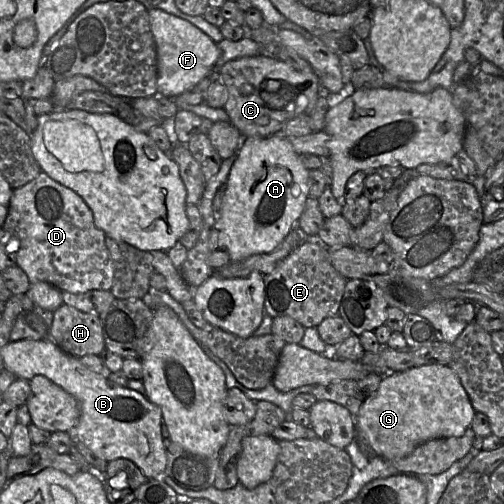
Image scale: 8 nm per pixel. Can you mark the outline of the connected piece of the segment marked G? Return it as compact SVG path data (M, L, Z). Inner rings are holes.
M415 366L383 376L378 389L360 407L357 432L376 455L396 460L426 441L461 437L471 427L475 413L460 378L449 366Z

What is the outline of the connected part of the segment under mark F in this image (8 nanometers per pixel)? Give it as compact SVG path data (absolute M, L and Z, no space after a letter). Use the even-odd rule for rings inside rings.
M150 9L148 14L156 43L157 93L165 97L177 97L192 90L215 70L221 51L217 43L190 22L161 9Z

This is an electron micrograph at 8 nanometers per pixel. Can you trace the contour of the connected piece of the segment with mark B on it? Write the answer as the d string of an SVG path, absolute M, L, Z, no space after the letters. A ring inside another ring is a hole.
M48 330L48 336L46 338L43 338L41 340L19 340L19 341L14 341L14 342L9 342L5 346L2 347L1 349L1 357L4 363L4 368L14 374L17 378L20 379L25 379L25 380L30 380L36 375L43 375L46 378L48 378L50 381L53 383L57 384L60 386L62 389L64 389L66 392L74 396L79 404L80 404L80 410L81 410L81 415L79 418L79 422L75 427L76 431L76 437L78 438L79 441L81 441L83 444L85 444L88 448L90 448L94 453L96 453L100 458L106 460L106 461L112 461L115 459L119 458L125 458L129 459L132 462L134 462L143 472L143 474L148 478L148 479L161 479L161 475L164 473L165 468L166 468L166 463L167 463L167 457L166 457L166 450L165 446L163 443L163 437L161 433L161 424L163 421L163 416L161 409L152 403L148 397L147 394L146 396L143 396L139 392L132 390L128 387L121 387L113 382L111 382L109 379L104 378L98 373L95 373L88 369L85 365L83 365L79 358L80 357L74 357L72 355L69 355L65 353L58 345L56 345L50 338L49 338L49 330Z

